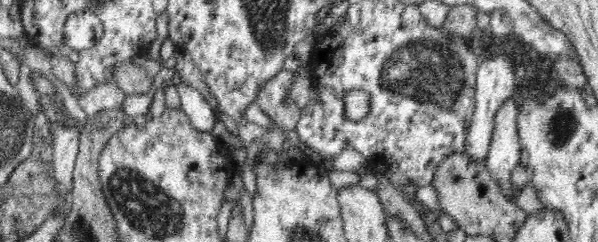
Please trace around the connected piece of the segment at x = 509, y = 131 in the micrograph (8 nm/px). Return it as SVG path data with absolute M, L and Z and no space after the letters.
M507 98L499 106L497 113L494 113L493 133L485 162L488 171L495 181L499 182L501 193L512 202L523 189L523 187L510 189L511 173L519 165L523 155L518 133L517 105L513 98Z

